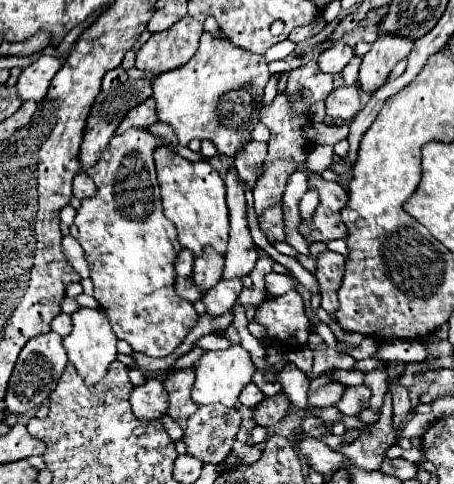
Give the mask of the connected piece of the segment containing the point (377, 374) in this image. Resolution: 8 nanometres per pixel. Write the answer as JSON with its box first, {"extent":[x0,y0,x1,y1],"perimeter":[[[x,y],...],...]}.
{"extent":[365,369,387,411],"perimeter":[[[379,369],[373,373],[365,373],[365,385],[369,385],[371,389],[371,399],[369,399],[369,409],[379,411],[383,405],[383,395],[387,391],[387,375]]]}

